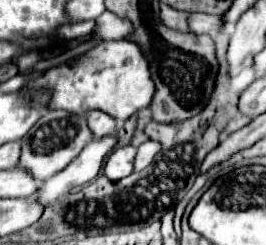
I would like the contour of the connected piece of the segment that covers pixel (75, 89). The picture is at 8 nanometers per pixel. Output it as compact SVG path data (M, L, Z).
M131 40L101 42L97 48L75 58L73 64L61 64L49 68L43 76L31 80L25 88L49 88L53 98L49 108L61 108L71 114L85 114L89 110L103 110L115 118L131 118L137 110L147 108L153 100L153 80L149 72L149 62L145 60L141 48Z

